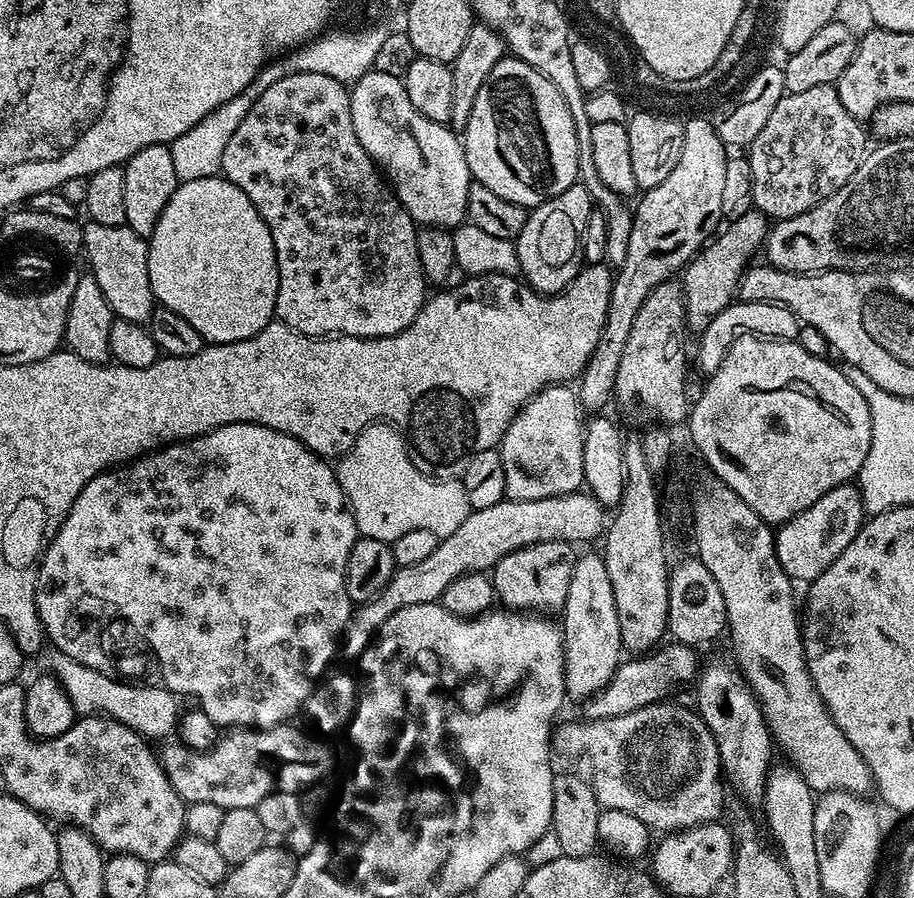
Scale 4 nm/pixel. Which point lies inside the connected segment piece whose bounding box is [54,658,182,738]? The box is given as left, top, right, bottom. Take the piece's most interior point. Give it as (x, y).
(151, 712)

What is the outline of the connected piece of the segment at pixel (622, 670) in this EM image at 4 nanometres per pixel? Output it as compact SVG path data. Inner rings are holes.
M680 646L676 650L667 662L662 665L658 661L652 660L653 657L650 656L640 656L630 658L632 659L630 661L628 659L623 661L611 683L589 703L591 704L590 712L593 715L591 717L602 720L625 716L655 703L658 698L658 696L655 696L656 688L664 692L670 689L674 682L689 681L691 683L697 677L700 668L695 656L697 653L691 647Z

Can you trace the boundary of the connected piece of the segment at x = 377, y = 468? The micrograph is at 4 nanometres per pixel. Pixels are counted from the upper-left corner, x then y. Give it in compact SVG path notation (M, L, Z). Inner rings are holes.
M388 422L369 424L360 433L351 453L352 461L342 472L344 494L356 517L357 529L367 539L380 540L395 545L404 535L418 531L416 524L424 524L422 531L436 528L434 534L441 538L453 536L470 513L470 492L456 480L434 478L412 461L413 449L399 427Z

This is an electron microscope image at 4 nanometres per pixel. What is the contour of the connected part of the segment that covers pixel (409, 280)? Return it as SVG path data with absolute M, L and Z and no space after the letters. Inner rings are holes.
M293 71L292 76L284 76L264 98L264 117L260 125L252 132L244 153L240 156L240 165L236 168L234 183L243 190L256 204L261 219L267 221L269 228L282 241L282 248L288 251L286 264L292 267L292 285L287 285L286 300L288 296L288 320L287 327L307 336L319 336L321 338L335 338L337 336L362 336L375 338L378 336L397 336L405 333L417 323L418 317L424 311L426 295L424 296L424 284L426 285L426 273L422 259L422 240L416 237L417 221L404 207L403 199L392 193L392 188L380 177L381 169L377 161L372 159L372 154L364 148L363 141L357 132L357 125L353 115L354 100L343 83L326 74L317 72Z

